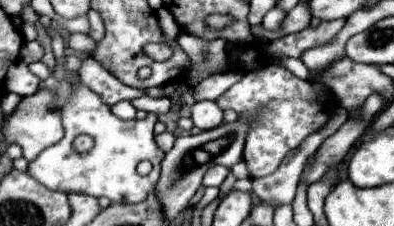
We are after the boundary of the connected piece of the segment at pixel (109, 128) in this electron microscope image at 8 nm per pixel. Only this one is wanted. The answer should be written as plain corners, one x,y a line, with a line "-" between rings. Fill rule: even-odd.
67,55
63,57
63,69
65,69
65,81
71,85
71,97
69,101
61,107
61,115
63,115
63,129
65,129
65,137
47,147
35,161
29,163
29,175
35,177
37,181
41,181
45,187
55,189
55,191
63,191
63,193
85,193
85,195
93,195
93,197
109,197
115,203
139,203
145,199
147,193
153,191
157,179
159,179
159,171
161,171
161,159
165,157
165,153
157,147
155,139
153,139
153,125
157,123
157,115
147,115
143,121
139,119
131,119
131,121
123,121
117,119
111,113
111,107
105,105
101,101
101,97
97,93
93,93
89,87
85,87
79,79
79,67
81,67
81,59
77,55
-
79,133
87,133
95,139
95,147
93,149
107,149
107,151
89,151
85,155
79,155
73,149
73,139
-
141,161
151,161
153,169
149,175
139,175
137,173
137,163

